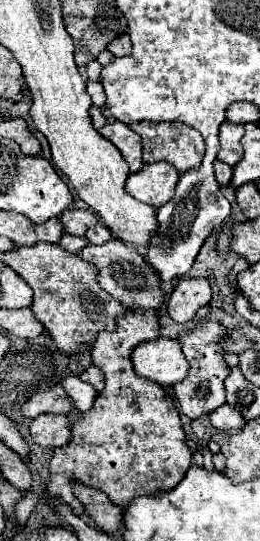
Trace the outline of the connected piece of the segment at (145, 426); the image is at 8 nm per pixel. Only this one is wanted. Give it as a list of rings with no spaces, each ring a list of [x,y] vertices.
[[[127,309],[125,315],[117,317],[117,329],[111,333],[101,331],[97,335],[97,341],[93,343],[91,349],[93,365],[97,365],[105,373],[105,389],[97,395],[93,407],[83,415],[83,419],[79,419],[77,425],[73,425],[71,441],[65,447],[54,449],[49,464],[50,483],[46,487],[49,494],[57,495],[69,503],[77,515],[83,515],[83,507],[71,491],[71,481],[78,479],[89,487],[101,489],[107,497],[111,497],[113,505],[125,507],[137,495],[151,495],[155,491],[167,491],[175,487],[185,477],[191,465],[193,453],[185,443],[185,433],[181,429],[181,419],[173,399],[165,393],[161,385],[147,381],[133,371],[133,363],[131,363],[133,347],[137,347],[147,339],[153,341],[157,337],[159,337],[159,319],[155,311]]]

